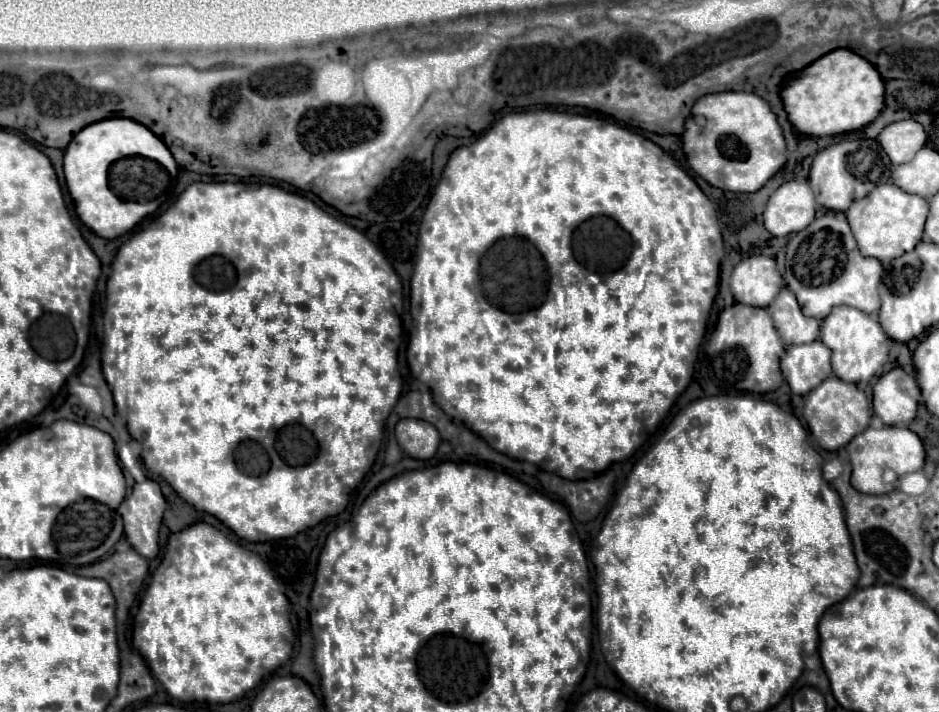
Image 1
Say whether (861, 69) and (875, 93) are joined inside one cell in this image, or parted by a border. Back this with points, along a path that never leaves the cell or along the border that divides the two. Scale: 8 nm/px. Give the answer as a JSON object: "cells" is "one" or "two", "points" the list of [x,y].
{"cells":"one","points":[[871,74]]}

